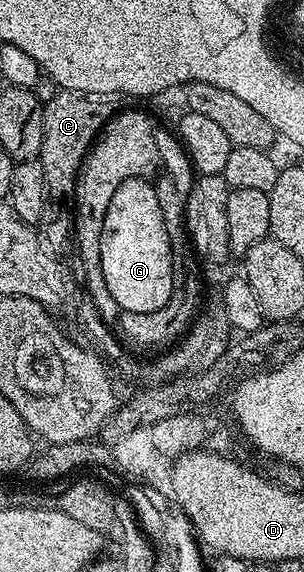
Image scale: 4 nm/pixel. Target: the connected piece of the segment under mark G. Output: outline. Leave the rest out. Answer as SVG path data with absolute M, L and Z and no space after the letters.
M124 176L115 183L102 220L102 232L98 235L102 276L105 277L106 288L114 296L119 309L126 313L148 313L159 309L168 301L173 288L170 240L158 204L157 187L148 182L151 181L144 176Z

